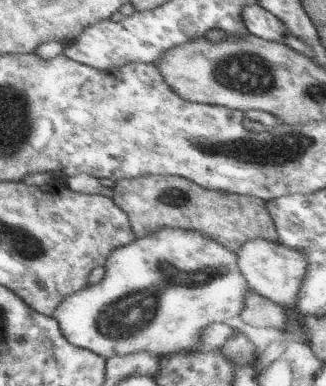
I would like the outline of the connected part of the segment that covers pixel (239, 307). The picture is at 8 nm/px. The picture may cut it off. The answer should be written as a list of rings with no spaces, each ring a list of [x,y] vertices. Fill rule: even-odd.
[[[158,230],[134,239],[132,244],[121,246],[113,253],[105,266],[105,275],[98,284],[86,286],[86,290],[70,294],[52,318],[57,319],[65,337],[75,347],[88,349],[102,355],[108,361],[112,357],[148,353],[155,357],[172,358],[174,354],[194,354],[203,343],[203,331],[216,322],[241,316],[245,299],[251,290],[242,276],[238,264],[238,251],[230,254],[221,242],[198,230]]]

